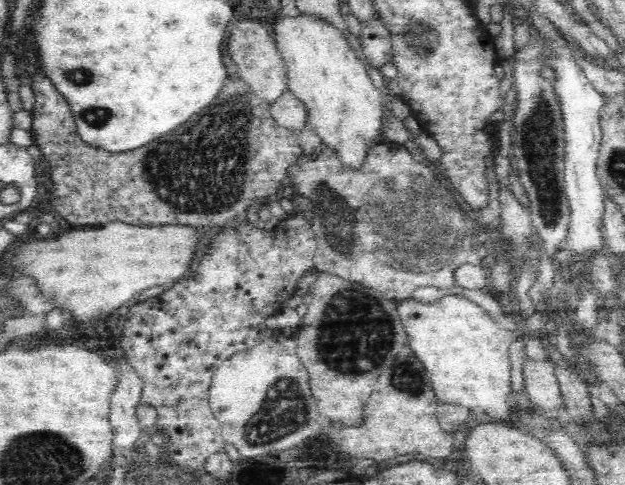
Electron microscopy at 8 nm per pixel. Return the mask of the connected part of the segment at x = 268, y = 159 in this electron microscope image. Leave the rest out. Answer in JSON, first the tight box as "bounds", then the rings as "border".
{"bounds":[32,72,303,228],"border":[[[39,72],[35,73],[32,82],[33,94],[35,94],[35,104],[33,104],[32,116],[32,139],[35,145],[41,150],[41,154],[45,156],[47,163],[49,164],[49,170],[51,170],[51,182],[53,182],[53,192],[51,192],[51,210],[53,210],[58,218],[60,218],[67,226],[93,226],[94,228],[102,227],[108,223],[115,223],[119,221],[124,224],[131,224],[131,226],[189,226],[189,228],[213,228],[213,226],[225,226],[241,212],[249,210],[255,202],[267,198],[271,194],[275,194],[277,189],[281,186],[281,182],[286,177],[287,167],[299,160],[299,156],[303,153],[303,149],[297,143],[298,133],[290,128],[278,125],[271,116],[270,103],[262,98],[259,98],[255,92],[243,81],[235,80],[232,82],[227,80],[223,88],[220,89],[217,98],[213,100],[213,104],[209,108],[205,108],[203,112],[199,112],[197,116],[193,116],[191,120],[187,120],[187,124],[181,124],[179,128],[175,128],[173,132],[169,132],[167,136],[161,138],[161,142],[151,142],[135,152],[121,152],[121,154],[110,154],[110,152],[104,152],[103,150],[94,150],[90,146],[87,146],[76,134],[76,126],[70,110],[68,110],[67,104],[61,100],[61,96],[55,92],[55,88],[51,86],[51,83],[45,79],[45,75]]]}

